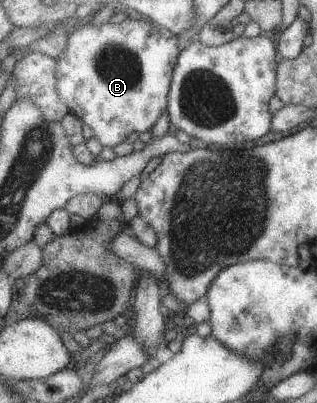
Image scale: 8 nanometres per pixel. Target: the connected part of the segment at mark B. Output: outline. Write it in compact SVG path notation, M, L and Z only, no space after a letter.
M126 18L122 23L82 22L69 35L67 48L56 59L58 94L84 124L89 126L102 146L116 147L132 132L151 131L157 118L168 107L169 84L177 64L177 38L164 27L147 21Z

